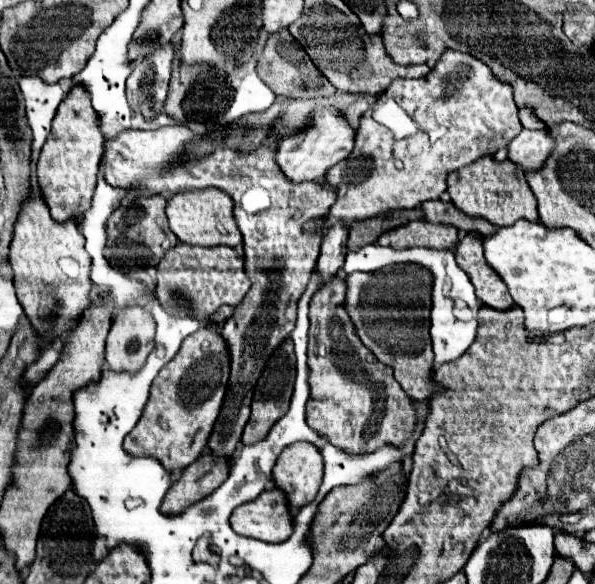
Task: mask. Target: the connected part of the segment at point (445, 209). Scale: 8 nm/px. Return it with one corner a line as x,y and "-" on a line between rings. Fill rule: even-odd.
430,200
430,202
424,202
420,208
424,210
426,222
448,224
448,226
452,224
462,232
478,232
482,236
490,236
496,230
496,226
490,226
488,220
464,216
464,212
460,212
450,200

